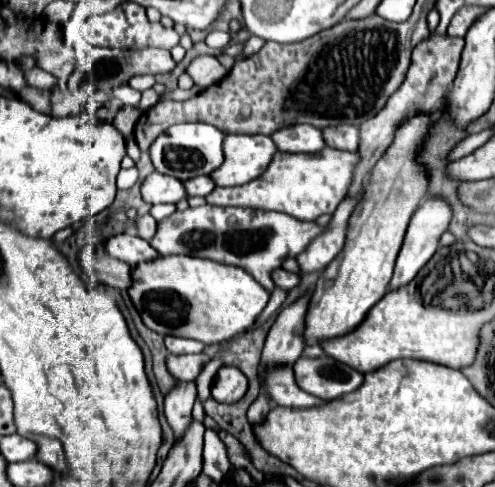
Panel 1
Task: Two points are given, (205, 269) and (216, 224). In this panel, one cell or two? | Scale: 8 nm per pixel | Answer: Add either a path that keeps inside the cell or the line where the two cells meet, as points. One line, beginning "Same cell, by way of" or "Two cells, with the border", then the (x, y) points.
Two cells, with the border (159, 255), (188, 255), (198, 258), (209, 258), (214, 260), (214, 262), (220, 262), (220, 264), (239, 266), (248, 272), (258, 283)

